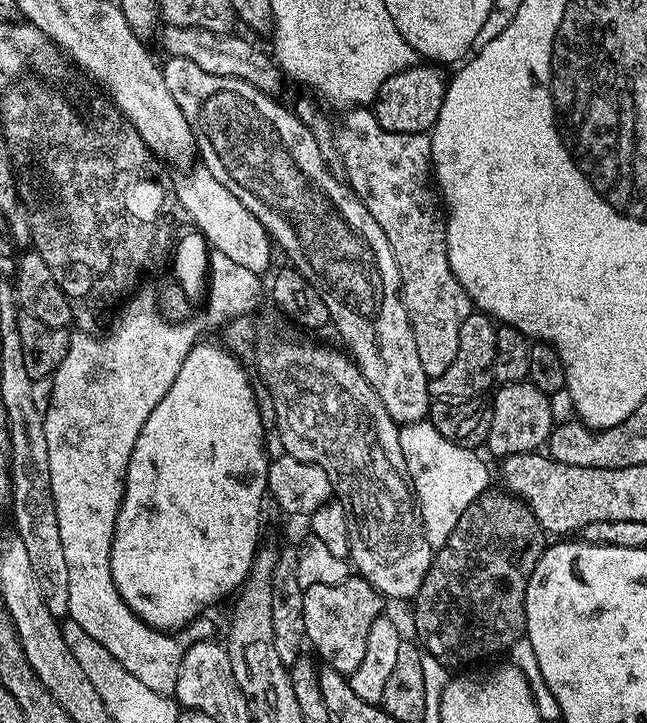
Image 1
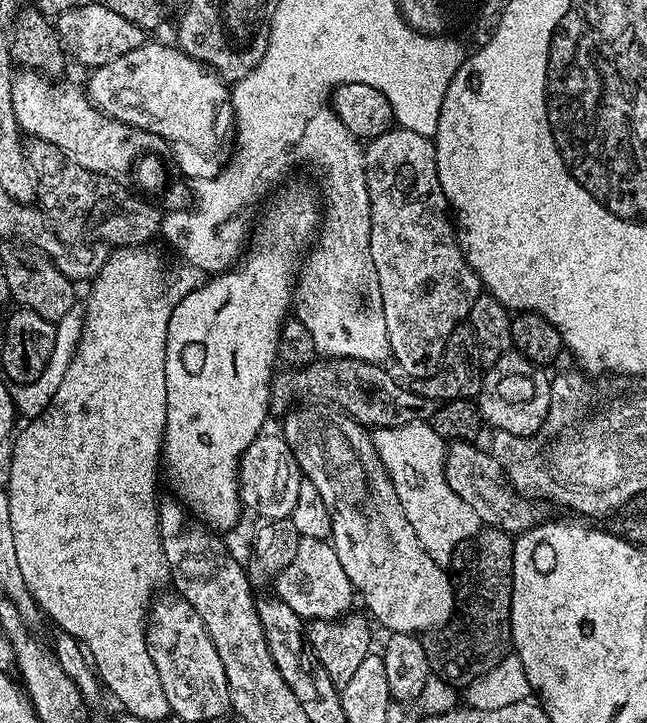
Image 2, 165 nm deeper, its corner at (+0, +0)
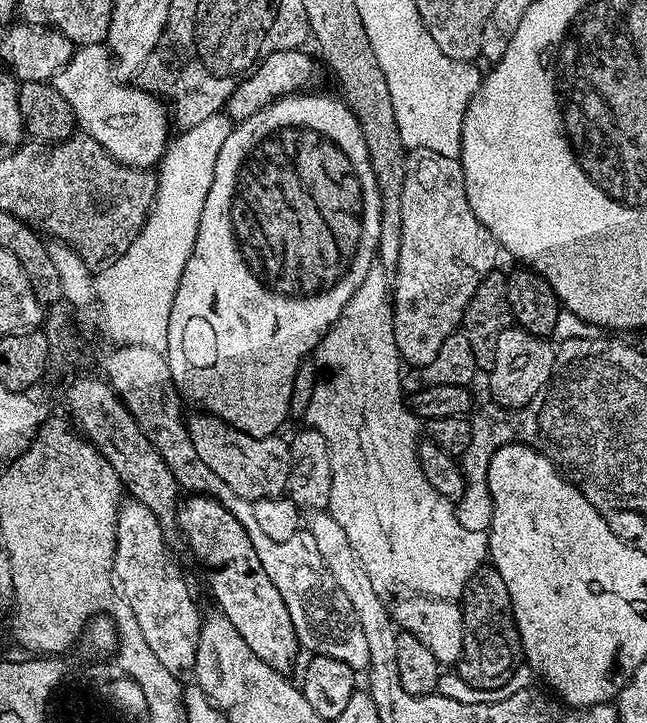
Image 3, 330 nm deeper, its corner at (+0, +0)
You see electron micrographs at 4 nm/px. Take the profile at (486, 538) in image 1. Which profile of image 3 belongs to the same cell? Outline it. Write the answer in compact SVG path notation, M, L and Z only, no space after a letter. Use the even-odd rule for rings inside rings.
M485 566L466 582L462 597L464 614L464 645L458 671L463 683L475 688L493 688L502 686L520 663L524 648L520 644L520 635L516 619L512 613L510 590L502 582L502 574L491 566Z

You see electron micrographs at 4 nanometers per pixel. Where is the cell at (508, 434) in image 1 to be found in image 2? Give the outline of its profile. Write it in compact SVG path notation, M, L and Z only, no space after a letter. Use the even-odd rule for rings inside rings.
M511 351L502 354L496 364L484 372L480 387L478 407L481 421L489 424L489 429L515 436L533 436L540 429L550 410L549 373L541 365L530 362L521 352Z

